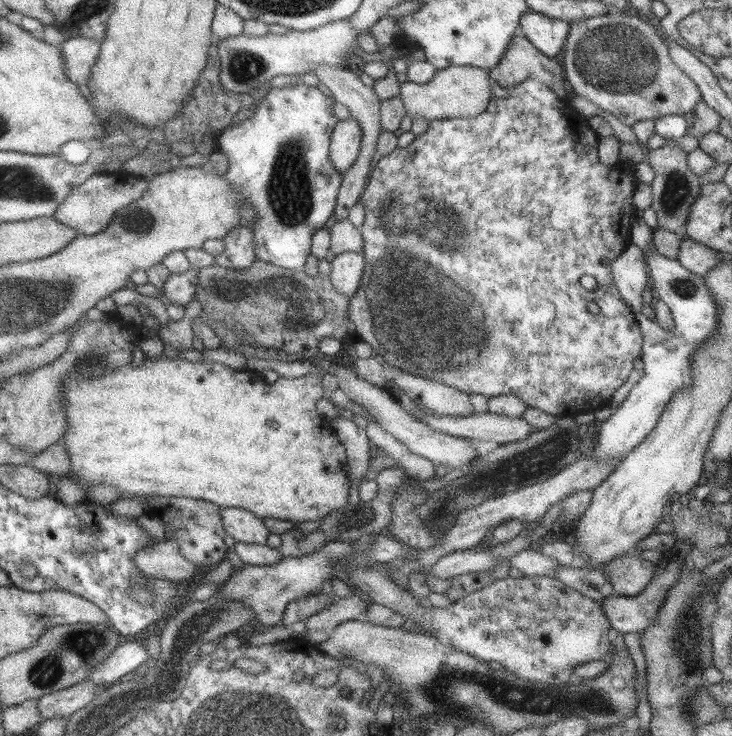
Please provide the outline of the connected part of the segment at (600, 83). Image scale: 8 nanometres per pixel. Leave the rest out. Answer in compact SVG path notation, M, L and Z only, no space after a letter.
M613 8L607 14L570 23L563 48L567 88L628 127L641 120L694 111L700 100L699 89L671 61L659 32L650 21Z

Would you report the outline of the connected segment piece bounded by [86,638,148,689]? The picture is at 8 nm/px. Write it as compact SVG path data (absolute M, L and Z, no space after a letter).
M139 638L124 639L103 662L99 662L91 670L86 680L93 681L100 689L112 682L119 681L123 674L135 670L139 664L145 663L147 658L147 652L140 644Z

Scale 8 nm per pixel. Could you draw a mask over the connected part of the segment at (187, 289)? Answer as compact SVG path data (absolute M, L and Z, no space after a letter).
M190 266L181 274L170 274L159 288L157 299L163 301L166 305L186 305L195 294L197 284L199 284L199 269Z

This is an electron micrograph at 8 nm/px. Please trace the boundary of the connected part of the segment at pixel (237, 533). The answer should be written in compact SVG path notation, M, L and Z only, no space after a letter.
M223 507L219 510L223 531L235 541L247 544L265 544L265 538L270 534L262 519L251 511L241 508Z

